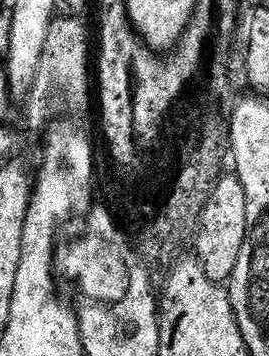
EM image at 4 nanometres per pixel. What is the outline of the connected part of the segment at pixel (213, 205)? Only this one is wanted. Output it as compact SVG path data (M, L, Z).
M226 173L213 187L210 199L203 208L201 225L195 235L196 261L201 263L203 272L212 282L228 283L230 276L235 272L235 264L239 264L239 252L243 252L243 244L248 231L247 192L243 192L243 184L237 178L236 173Z

